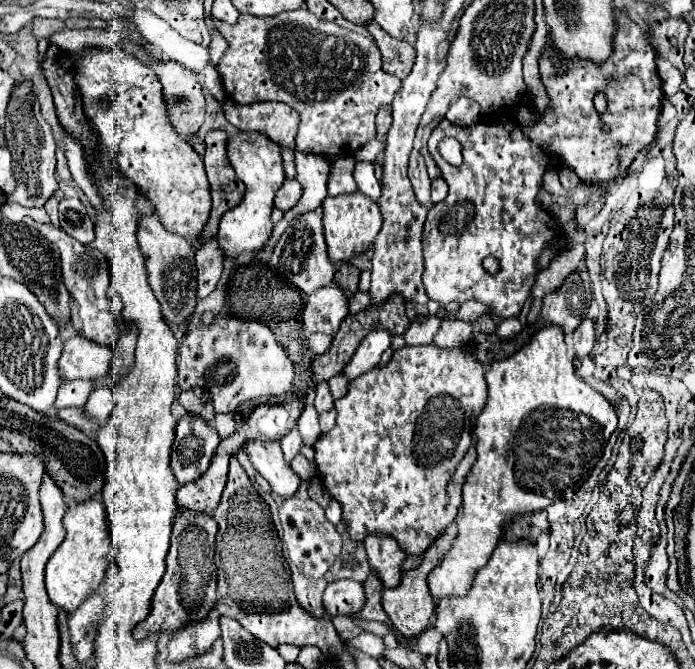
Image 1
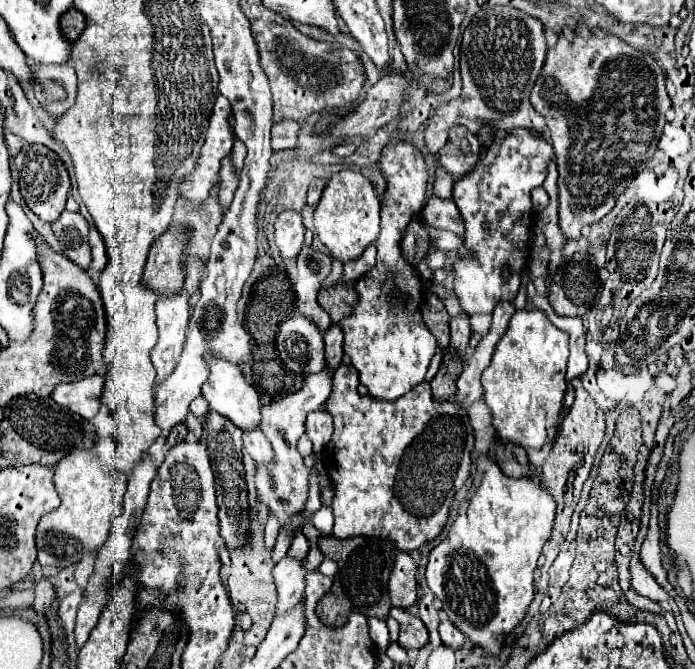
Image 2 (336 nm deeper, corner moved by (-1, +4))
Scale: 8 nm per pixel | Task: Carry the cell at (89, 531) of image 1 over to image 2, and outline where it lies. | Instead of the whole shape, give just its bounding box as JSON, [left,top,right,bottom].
[37,435,127,569]

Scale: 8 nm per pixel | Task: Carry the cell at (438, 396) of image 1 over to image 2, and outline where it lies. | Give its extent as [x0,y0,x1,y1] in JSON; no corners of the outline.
[323,365,473,553]

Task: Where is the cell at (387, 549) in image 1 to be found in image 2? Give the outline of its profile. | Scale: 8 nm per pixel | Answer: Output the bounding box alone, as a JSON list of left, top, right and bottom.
[389,553,417,607]

